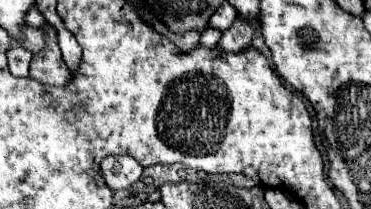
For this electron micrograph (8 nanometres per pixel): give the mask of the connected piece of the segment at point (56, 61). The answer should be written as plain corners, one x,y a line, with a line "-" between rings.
49,24
45,26
45,30
49,34
49,44
47,44
47,48
43,52
33,56
29,76
35,78
41,84
65,86
69,82
69,70
67,70
67,66
65,66
65,62
61,58
61,50
57,46
55,30

